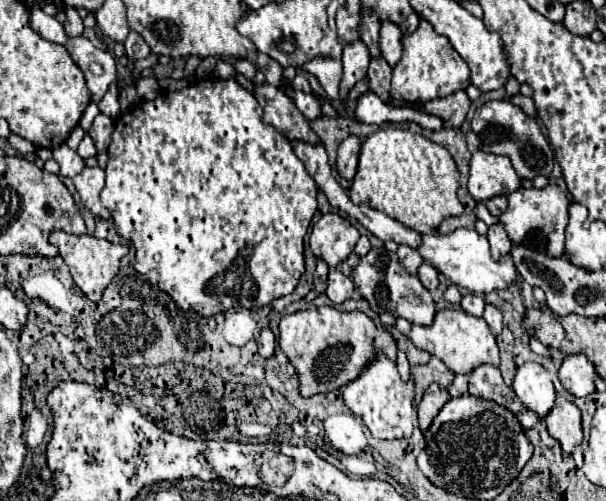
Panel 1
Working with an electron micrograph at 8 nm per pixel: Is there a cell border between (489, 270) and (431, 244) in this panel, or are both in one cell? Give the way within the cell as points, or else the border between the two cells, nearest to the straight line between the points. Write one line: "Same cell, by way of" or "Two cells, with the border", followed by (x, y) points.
Same cell, by way of (458, 255)

